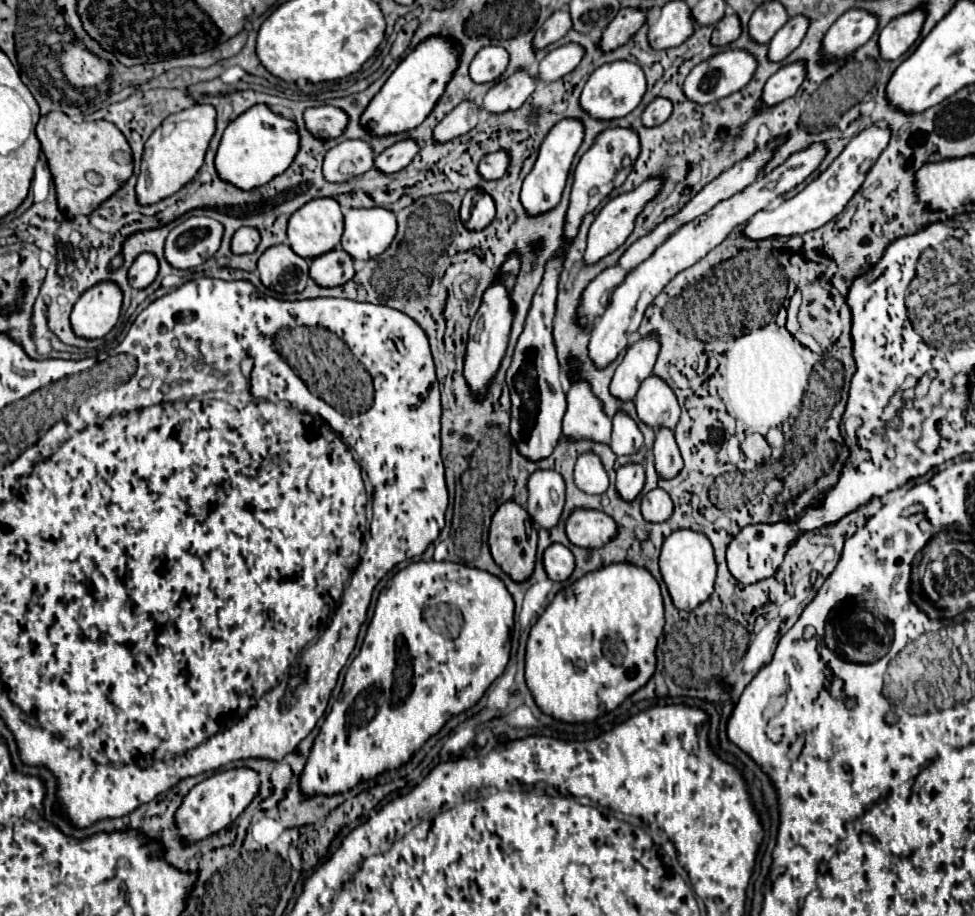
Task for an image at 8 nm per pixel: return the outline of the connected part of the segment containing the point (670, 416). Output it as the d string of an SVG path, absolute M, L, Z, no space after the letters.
M650 376L642 382L636 394L638 418L654 430L674 430L680 418L680 406L674 392L658 376Z

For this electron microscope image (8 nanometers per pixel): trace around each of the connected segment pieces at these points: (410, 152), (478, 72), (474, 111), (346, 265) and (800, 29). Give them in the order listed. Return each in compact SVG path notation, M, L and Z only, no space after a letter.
M410 140L396 142L394 146L386 148L382 154L378 154L374 158L374 168L384 174L394 174L394 172L406 168L412 162L412 158L416 156L416 152L418 152L416 142L410 142Z
M500 46L482 48L470 62L470 78L474 82L494 82L508 66L508 52Z
M462 102L458 104L450 114L444 116L444 120L434 128L432 136L434 136L434 142L438 144L446 144L466 132L470 132L476 122L478 122L478 114L480 110L476 106L472 106L470 102Z
M330 250L318 258L312 260L310 266L310 278L318 286L342 286L354 276L352 258L344 250Z
M790 18L770 40L766 58L770 62L782 62L802 42L802 34L806 34L806 18Z

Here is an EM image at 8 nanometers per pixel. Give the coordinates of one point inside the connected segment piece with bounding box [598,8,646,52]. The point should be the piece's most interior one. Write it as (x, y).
(625, 25)

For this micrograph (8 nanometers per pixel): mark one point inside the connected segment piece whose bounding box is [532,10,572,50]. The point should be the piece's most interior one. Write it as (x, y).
(558, 24)

